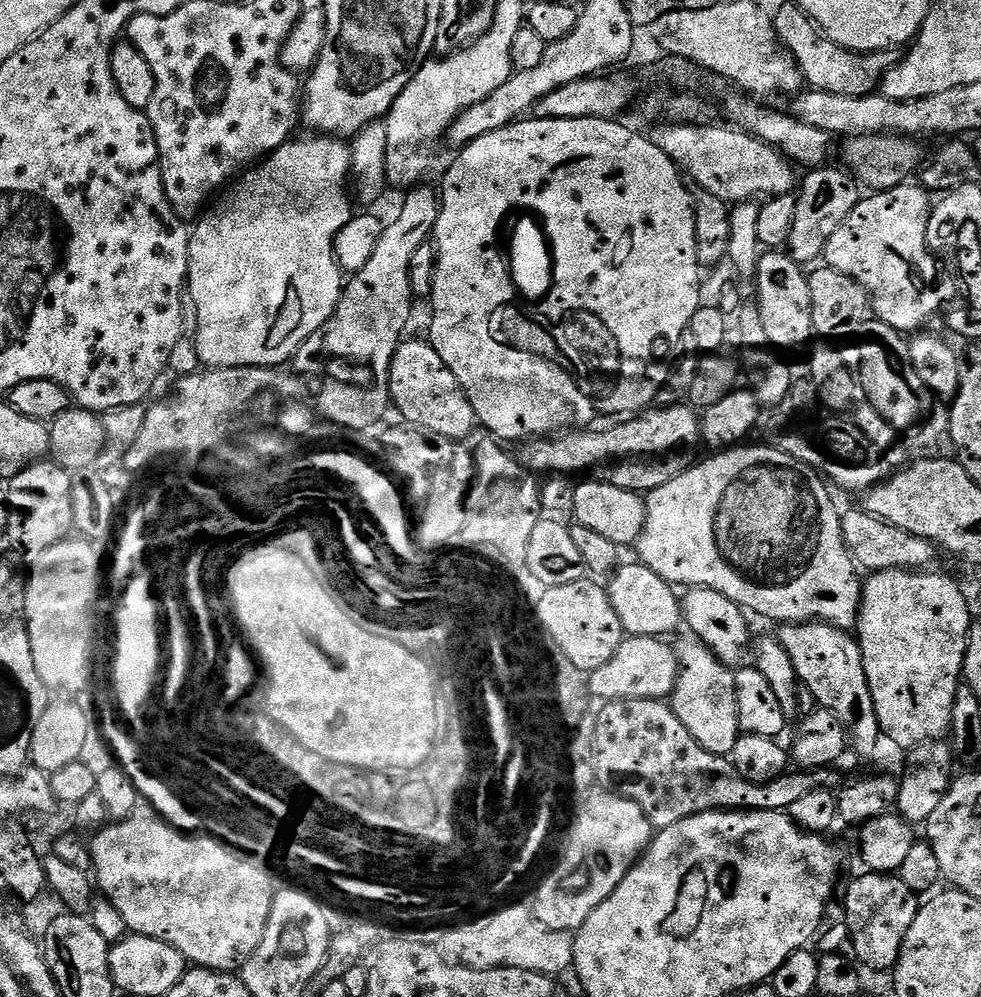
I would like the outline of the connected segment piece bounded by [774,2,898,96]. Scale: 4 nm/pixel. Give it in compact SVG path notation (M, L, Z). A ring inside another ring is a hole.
M788 2L774 12L776 39L796 59L801 74L804 75L807 87L817 92L829 92L838 96L870 96L879 89L880 81L888 73L888 69L897 63L895 51L870 52L861 54L847 52L845 48L824 39L815 24L796 5Z

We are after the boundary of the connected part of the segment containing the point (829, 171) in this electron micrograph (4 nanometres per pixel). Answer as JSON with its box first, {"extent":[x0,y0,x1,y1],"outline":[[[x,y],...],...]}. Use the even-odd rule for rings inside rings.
{"extent":[786,166,862,266],"outline":[[[825,166],[807,173],[803,177],[796,196],[794,210],[794,226],[790,230],[790,238],[786,245],[793,260],[801,266],[808,266],[811,260],[820,260],[824,254],[826,242],[842,226],[842,222],[856,209],[862,199],[862,191],[851,176],[851,171],[843,172],[840,168]]]}

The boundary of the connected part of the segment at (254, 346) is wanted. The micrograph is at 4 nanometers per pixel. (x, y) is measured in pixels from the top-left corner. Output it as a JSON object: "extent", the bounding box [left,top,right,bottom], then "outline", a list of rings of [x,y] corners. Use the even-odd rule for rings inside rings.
{"extent":[186,134,354,368],"outline":[[[316,134],[313,140],[293,139],[272,153],[259,166],[245,171],[239,177],[236,189],[217,208],[209,207],[195,221],[188,241],[188,282],[186,285],[190,304],[196,307],[196,356],[201,365],[211,368],[250,367],[272,368],[292,359],[304,343],[327,324],[340,301],[340,293],[346,283],[345,273],[336,261],[336,239],[338,234],[352,221],[354,200],[350,195],[350,173],[352,149],[343,139]]]}

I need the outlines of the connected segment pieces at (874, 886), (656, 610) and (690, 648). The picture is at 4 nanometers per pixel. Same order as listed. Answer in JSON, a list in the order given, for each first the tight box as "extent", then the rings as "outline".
[{"extent":[843,872,922,972],"outline":[[[868,872],[848,888],[844,896],[843,923],[852,935],[852,951],[855,959],[865,969],[877,968],[884,972],[895,969],[906,934],[914,922],[922,903],[921,897],[906,886],[896,874]]]},{"extent":[606,563,682,638],"outline":[[[621,563],[607,581],[606,587],[610,602],[614,606],[614,614],[618,614],[618,622],[622,622],[628,636],[668,638],[676,627],[681,627],[682,600],[677,589],[658,574],[654,574],[654,570],[650,570],[645,564]]]},{"extent":[670,643,742,756],"outline":[[[691,643],[678,652],[680,674],[670,697],[670,707],[703,748],[719,756],[728,756],[742,735],[738,722],[736,672],[723,664],[706,644]]]}]

